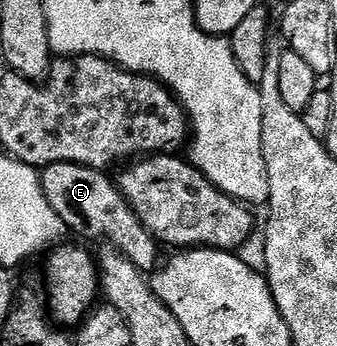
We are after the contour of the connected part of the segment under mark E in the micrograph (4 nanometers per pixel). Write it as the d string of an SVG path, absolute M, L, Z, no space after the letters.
M53 163L41 168L40 174L44 197L48 197L48 205L56 209L56 217L64 221L67 229L71 232L78 231L83 223L88 234L95 235L96 238L102 239L98 241L105 241L109 246L117 247L124 253L124 257L128 257L141 271L150 273L159 266L158 240L142 224L140 217L136 217L117 182L113 178L109 179L106 171L75 163Z

